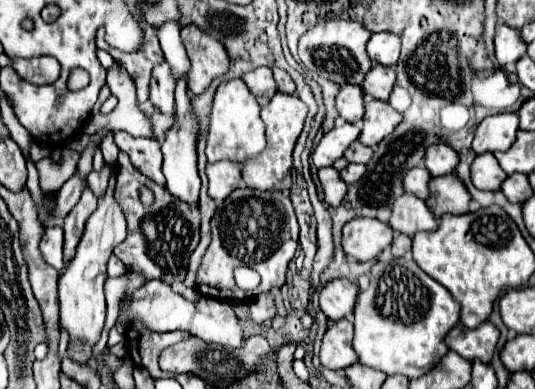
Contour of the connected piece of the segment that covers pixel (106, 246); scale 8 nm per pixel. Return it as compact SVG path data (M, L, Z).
M109 187L105 197L99 201L97 211L87 219L83 239L77 247L75 259L65 267L59 277L59 315L61 329L69 335L67 357L79 365L87 365L93 357L93 347L99 341L99 333L105 323L105 295L103 283L107 279L107 259L113 255L115 245L119 245L127 235L127 223L123 219L121 207L113 199L113 189Z

